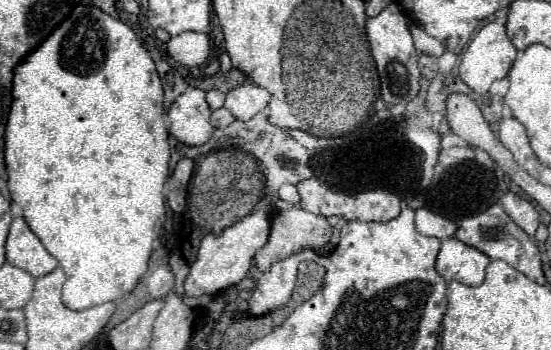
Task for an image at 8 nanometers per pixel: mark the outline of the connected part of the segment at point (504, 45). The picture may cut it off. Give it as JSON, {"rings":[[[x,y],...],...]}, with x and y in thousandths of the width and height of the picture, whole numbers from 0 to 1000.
{"rings":[[[886,63],[860,109],[857,120],[849,126],[849,143],[842,149],[838,160],[838,177],[835,177],[835,223],[846,246],[853,246],[860,263],[868,269],[882,269],[889,240],[897,229],[907,229],[907,223],[918,223],[922,217],[922,200],[929,189],[936,166],[936,137],[929,131],[929,120],[922,114],[918,103],[918,86],[915,86],[915,69],[904,69],[904,63]]]}

